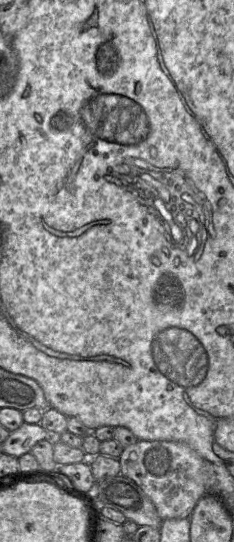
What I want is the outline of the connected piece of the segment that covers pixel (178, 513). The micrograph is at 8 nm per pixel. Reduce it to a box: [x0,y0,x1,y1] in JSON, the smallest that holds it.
[119,440,207,520]

